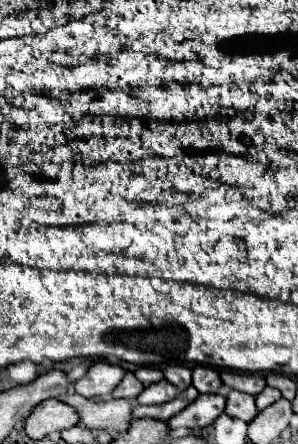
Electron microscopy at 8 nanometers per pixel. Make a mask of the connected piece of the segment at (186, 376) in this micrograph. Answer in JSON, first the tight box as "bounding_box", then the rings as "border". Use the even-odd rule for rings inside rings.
{"bounding_box":[165,365,191,391],"border":[[[167,365],[165,379],[171,381],[179,391],[185,391],[191,385],[191,371],[183,365]]]}

